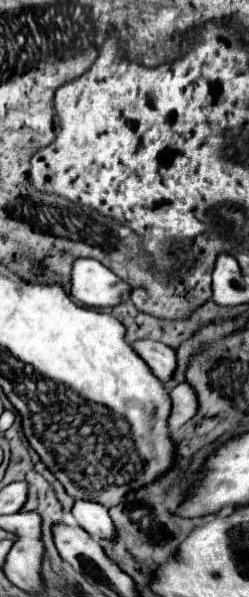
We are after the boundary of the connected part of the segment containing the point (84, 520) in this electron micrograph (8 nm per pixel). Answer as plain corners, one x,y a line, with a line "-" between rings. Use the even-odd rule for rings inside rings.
75,500
71,514
79,522
79,526
87,530
95,540
111,540
111,536
115,536
115,528
103,504
91,500

